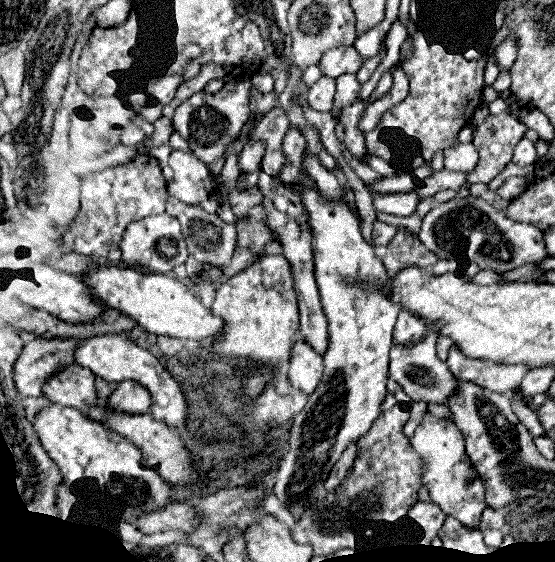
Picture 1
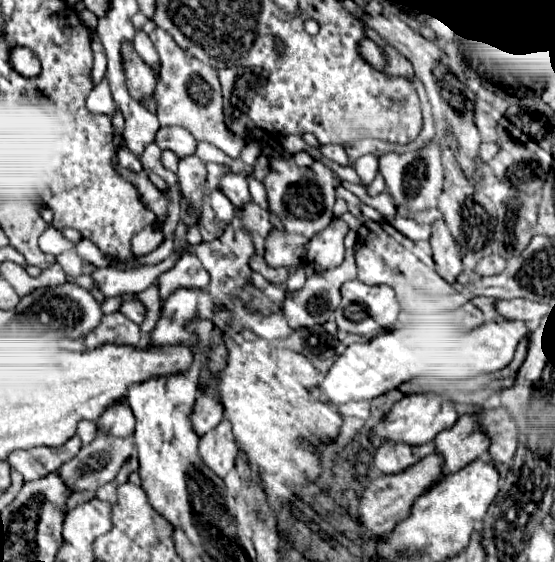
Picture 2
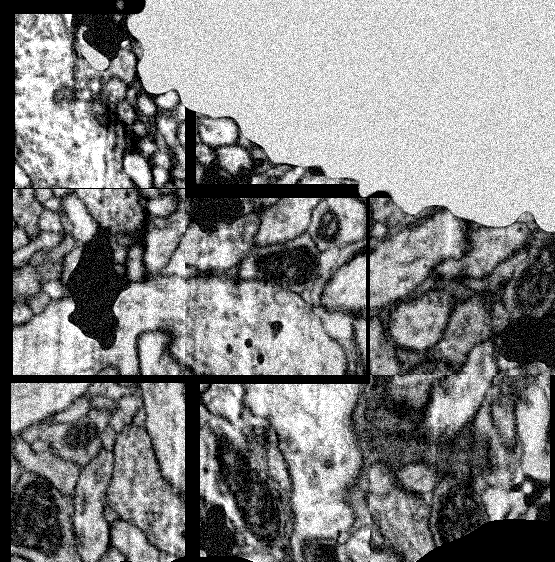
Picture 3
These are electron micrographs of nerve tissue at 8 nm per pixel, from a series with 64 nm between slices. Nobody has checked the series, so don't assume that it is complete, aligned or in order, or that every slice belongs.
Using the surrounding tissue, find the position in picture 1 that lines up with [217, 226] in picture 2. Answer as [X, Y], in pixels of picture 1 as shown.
[299, 151]

